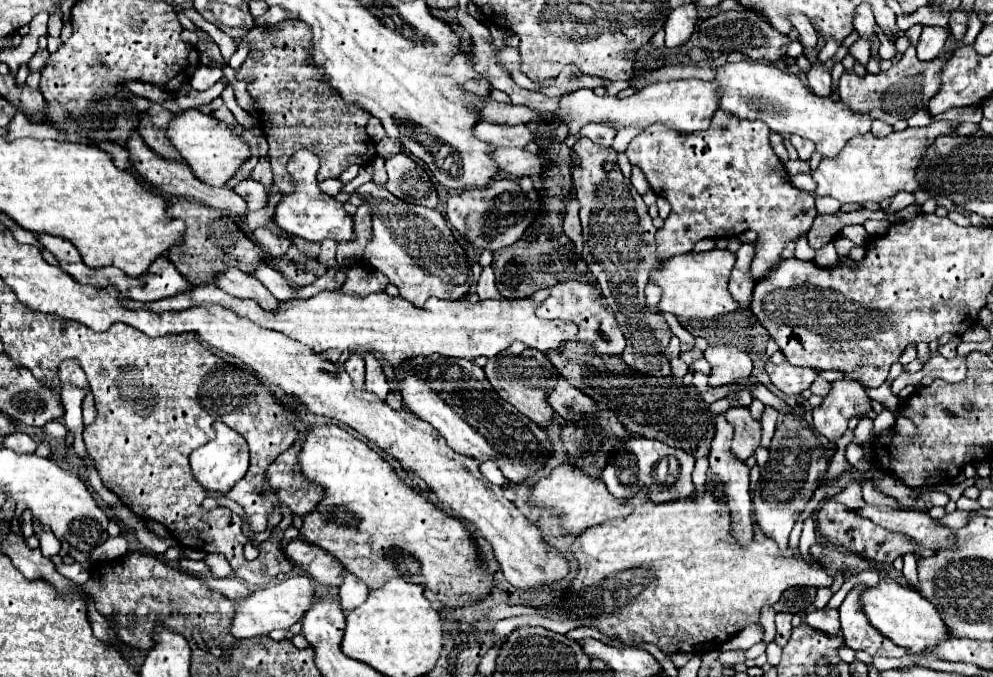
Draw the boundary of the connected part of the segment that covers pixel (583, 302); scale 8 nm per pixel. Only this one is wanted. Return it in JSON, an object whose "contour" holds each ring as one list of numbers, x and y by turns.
{"contour":[[564,281,550,289,550,297,538,307,536,315,542,319,572,319,580,327,578,343,586,343,594,347,600,355,622,355,626,339,622,331,616,327,612,311,602,303,600,291,594,285,582,285,578,281]]}

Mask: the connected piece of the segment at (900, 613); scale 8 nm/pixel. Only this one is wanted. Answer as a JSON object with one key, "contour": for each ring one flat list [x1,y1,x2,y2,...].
{"contour":[[878,571,878,573,880,573,880,585,864,591,862,603,864,603,864,613,866,613,868,621,882,635,886,635,896,645,906,647,910,653,920,653,924,649,932,649,934,645,938,645,938,641,952,639,952,633,944,625,940,613,934,609,934,605,928,599,924,599,918,591,914,591,910,587,902,587,902,585,894,583,882,571]]}

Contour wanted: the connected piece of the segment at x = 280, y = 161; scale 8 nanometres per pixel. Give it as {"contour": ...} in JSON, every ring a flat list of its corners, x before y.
{"contour":[[282,21,278,23,280,27,272,25,268,27,256,27,250,31,250,43,252,49,262,51,264,57,260,61,246,59,244,65,240,67,238,73,244,75,256,75,256,81,248,83,248,93,262,105,262,119,268,121,268,145,270,145,270,161,272,161,272,171,274,171,274,183,278,191,290,193,294,191,294,183,286,171,288,159,300,151,308,149,320,157,320,171,318,171,318,181,330,179,330,177,340,177,350,165,368,165,372,159,372,139,366,133,366,125,370,115,362,107,356,107,354,103,344,103,340,93,334,87,328,87,328,81,324,77,324,71,314,63,312,59,312,31,306,23,302,21]]}

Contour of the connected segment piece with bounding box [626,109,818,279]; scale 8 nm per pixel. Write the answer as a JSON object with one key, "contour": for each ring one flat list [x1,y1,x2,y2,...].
{"contour":[[722,109,716,111,712,125,708,131,700,133,678,133,660,123,650,125,644,133,634,137,626,149,632,165,638,165,652,191,670,201,672,211,664,221,662,229,656,231,656,261,668,261,674,255,686,255,694,249,700,239,720,239,728,235,740,235,748,229,758,233,758,241,754,242,755,256,750,266,754,279,764,277,778,261,784,245,788,241,796,241,800,235,808,233,816,213,814,197,806,191,792,187,788,173,782,161,776,157,768,143,770,129,762,121,740,121,736,115,726,113]]}

